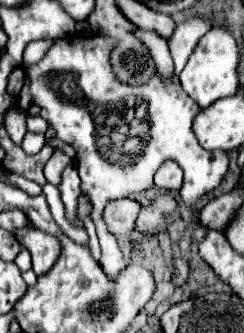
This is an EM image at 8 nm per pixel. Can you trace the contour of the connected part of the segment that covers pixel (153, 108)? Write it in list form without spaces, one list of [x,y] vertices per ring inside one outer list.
[[[192,18],[180,24],[168,38],[174,72],[168,82],[156,72],[146,84],[134,86],[118,80],[114,74],[110,54],[116,40],[110,36],[76,36],[54,40],[46,56],[26,68],[26,80],[18,104],[28,114],[46,118],[66,144],[76,150],[76,166],[80,174],[82,196],[90,202],[90,218],[102,246],[100,266],[112,280],[120,276],[128,262],[118,248],[116,238],[106,230],[102,212],[108,200],[122,200],[154,186],[154,174],[162,162],[174,160],[184,174],[180,195],[192,204],[202,194],[214,190],[228,170],[226,152],[206,150],[198,144],[192,132],[192,120],[200,106],[182,90],[178,74],[188,62],[196,42],[210,30],[208,20]]]

